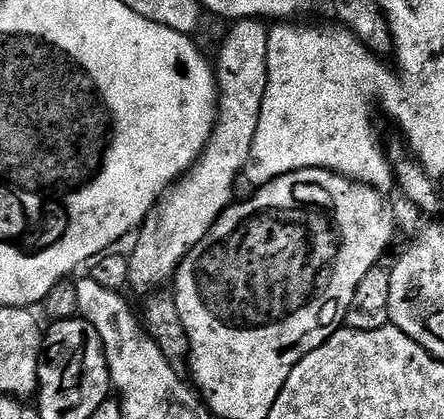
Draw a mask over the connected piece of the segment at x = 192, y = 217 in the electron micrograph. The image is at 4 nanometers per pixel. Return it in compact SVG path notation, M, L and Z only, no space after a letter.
M243 18L227 29L226 39L216 55L218 112L214 130L197 158L158 199L142 225L137 227L134 251L128 254L129 285L138 290L153 291L162 281L173 279L174 271L186 251L210 230L210 225L235 201L234 185L243 177L250 160L256 124L260 120L260 104L268 84L266 35L268 26L257 18Z

